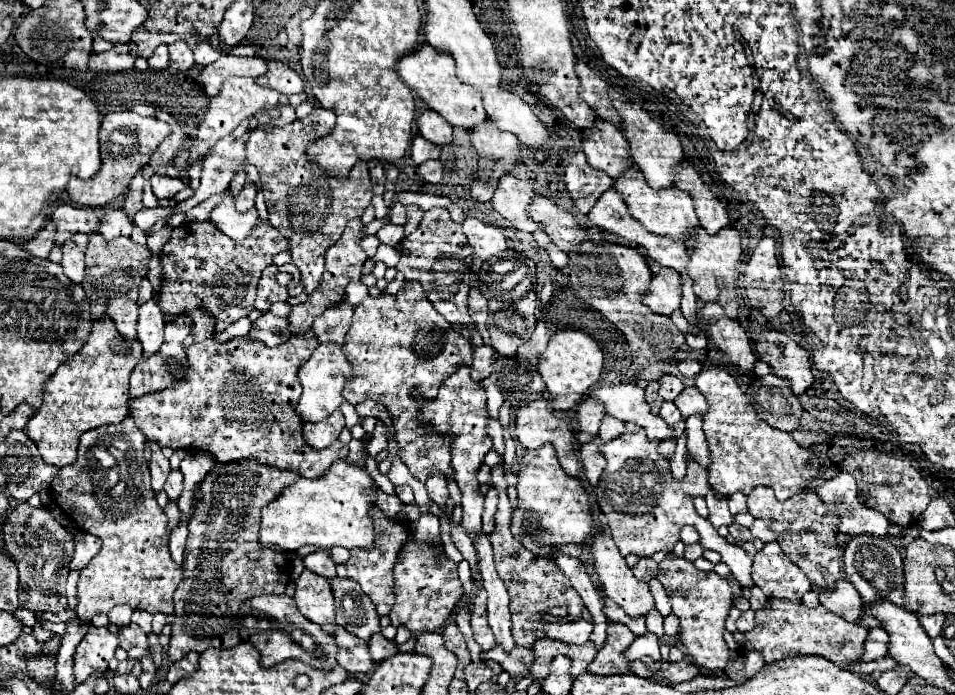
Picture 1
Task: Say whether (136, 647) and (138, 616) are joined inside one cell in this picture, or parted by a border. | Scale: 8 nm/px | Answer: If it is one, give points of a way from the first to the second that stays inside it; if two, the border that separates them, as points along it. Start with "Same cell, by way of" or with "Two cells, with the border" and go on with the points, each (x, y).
Two cells, with the border (132, 623), (140, 626), (140, 628), (142, 628), (142, 630), (148, 635)

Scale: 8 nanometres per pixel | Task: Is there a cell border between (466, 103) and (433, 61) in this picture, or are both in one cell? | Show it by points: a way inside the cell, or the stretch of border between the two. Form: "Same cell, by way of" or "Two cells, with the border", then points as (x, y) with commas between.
Same cell, by way of (446, 86)

